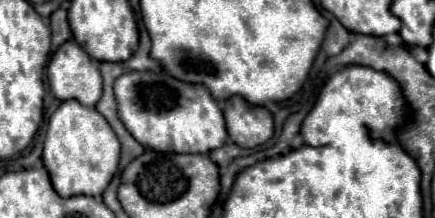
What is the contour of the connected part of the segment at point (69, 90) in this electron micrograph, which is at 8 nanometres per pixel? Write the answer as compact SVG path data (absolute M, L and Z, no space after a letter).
M75 40L65 42L59 46L59 50L51 56L47 66L47 80L49 90L59 100L77 100L83 106L95 106L101 98L101 74L99 74L99 62L93 60Z

